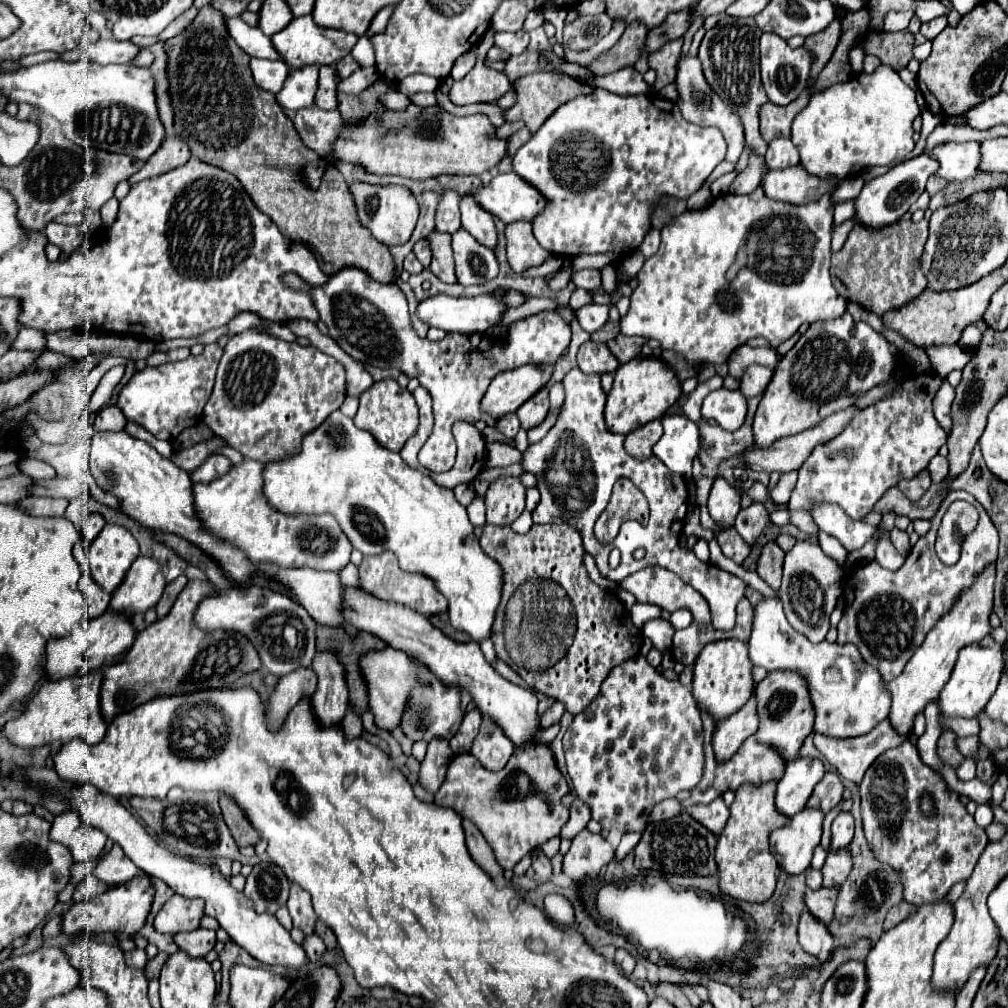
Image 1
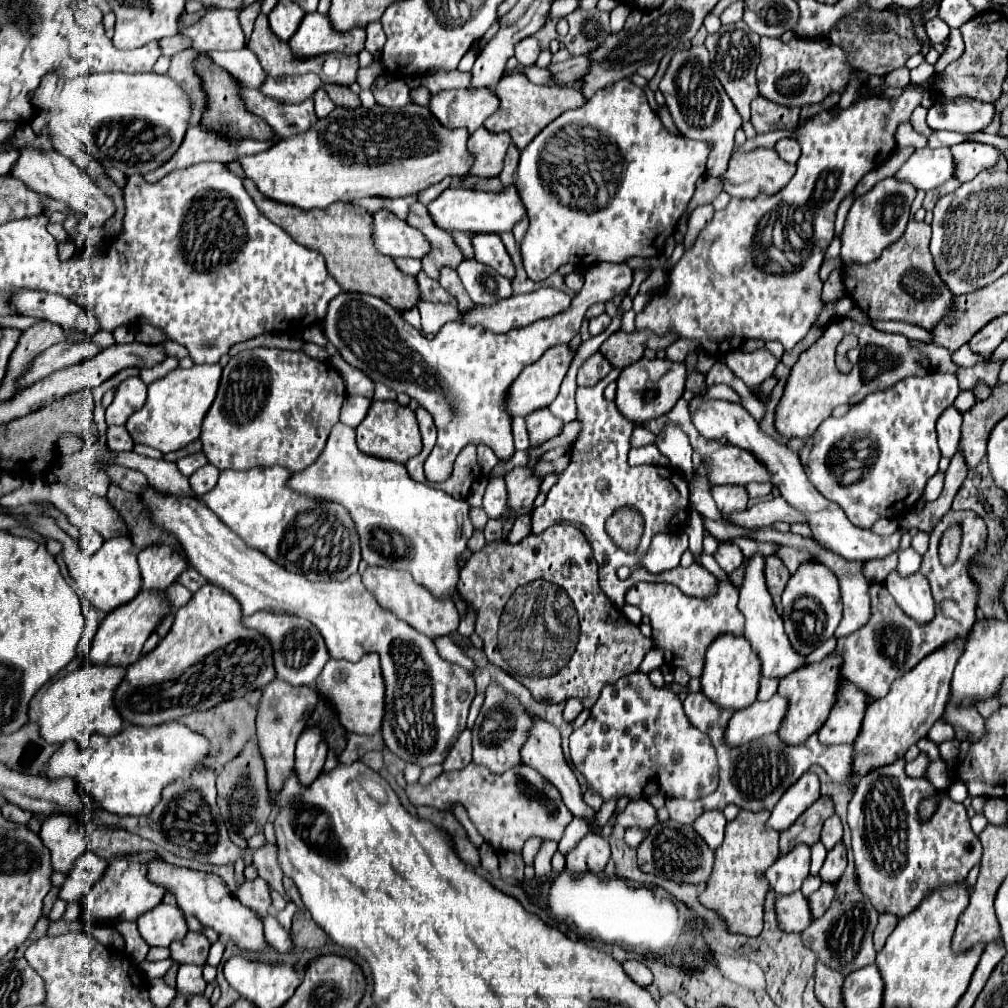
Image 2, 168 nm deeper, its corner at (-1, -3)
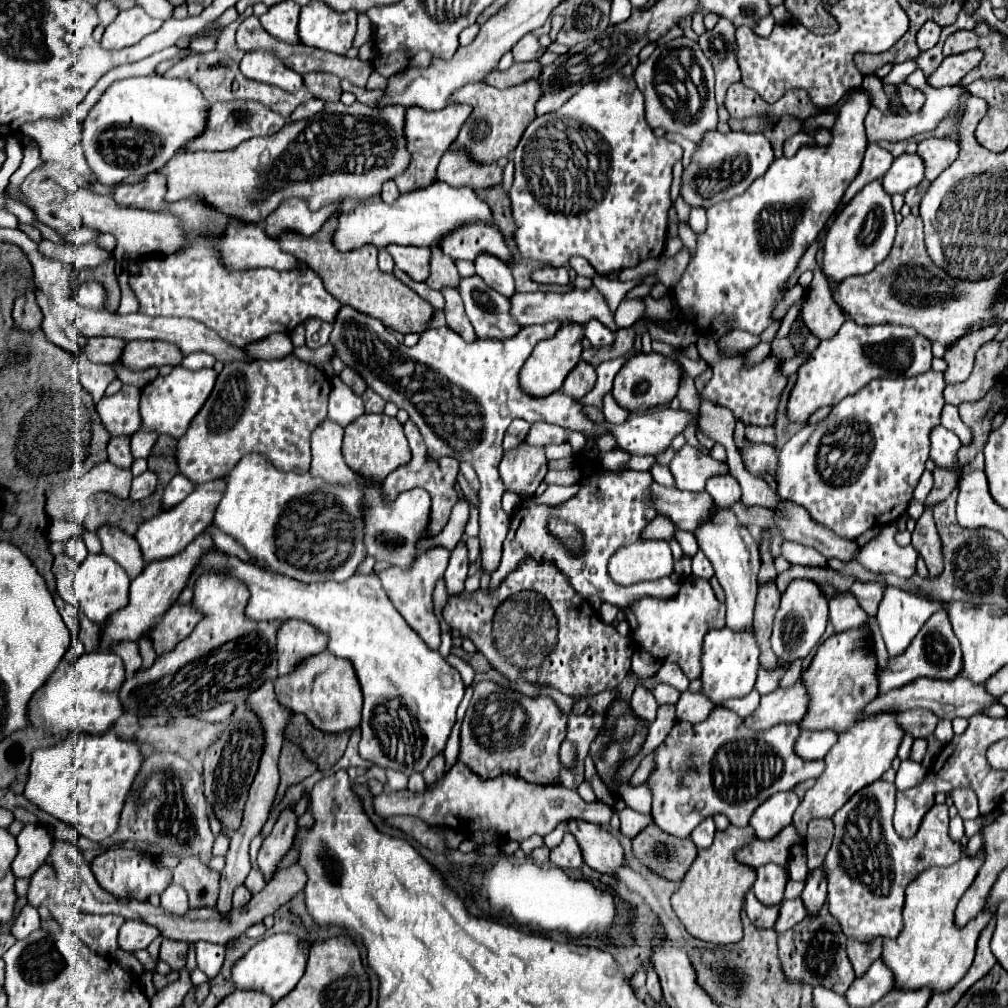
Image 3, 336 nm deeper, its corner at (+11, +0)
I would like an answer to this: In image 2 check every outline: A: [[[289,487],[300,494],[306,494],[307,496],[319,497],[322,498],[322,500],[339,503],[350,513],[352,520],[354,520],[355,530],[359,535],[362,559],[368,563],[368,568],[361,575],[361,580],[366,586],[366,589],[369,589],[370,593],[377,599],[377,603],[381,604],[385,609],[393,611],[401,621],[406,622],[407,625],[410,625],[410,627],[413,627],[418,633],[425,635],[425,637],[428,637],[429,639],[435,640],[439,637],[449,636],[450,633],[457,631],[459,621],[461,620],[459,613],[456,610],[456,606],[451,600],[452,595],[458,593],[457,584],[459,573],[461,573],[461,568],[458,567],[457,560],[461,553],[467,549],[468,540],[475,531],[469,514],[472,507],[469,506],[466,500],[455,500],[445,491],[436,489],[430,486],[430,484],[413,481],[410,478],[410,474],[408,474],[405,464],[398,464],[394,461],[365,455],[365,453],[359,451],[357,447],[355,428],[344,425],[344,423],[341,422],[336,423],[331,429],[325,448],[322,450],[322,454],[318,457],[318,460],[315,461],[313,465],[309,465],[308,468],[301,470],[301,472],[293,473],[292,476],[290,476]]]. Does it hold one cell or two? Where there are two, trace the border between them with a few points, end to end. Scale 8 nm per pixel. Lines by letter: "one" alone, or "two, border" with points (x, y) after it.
A: two, border (368, 566), (405, 569), (416, 582), (423, 584), (435, 596), (450, 598)

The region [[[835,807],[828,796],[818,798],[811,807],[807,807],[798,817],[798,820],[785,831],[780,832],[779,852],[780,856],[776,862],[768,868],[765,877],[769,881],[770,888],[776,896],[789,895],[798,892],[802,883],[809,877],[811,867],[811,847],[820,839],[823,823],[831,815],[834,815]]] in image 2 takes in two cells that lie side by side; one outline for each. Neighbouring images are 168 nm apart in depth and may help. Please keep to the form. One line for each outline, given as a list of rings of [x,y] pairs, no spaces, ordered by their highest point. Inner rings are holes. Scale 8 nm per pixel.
[[[828,796],[818,798],[811,807],[807,807],[802,812],[789,829],[780,832],[780,856],[787,855],[798,845],[814,846],[820,839],[823,823],[834,813],[835,807],[832,799]]]
[[[802,844],[795,846],[787,855],[778,856],[776,862],[766,871],[765,877],[776,896],[789,895],[802,888],[803,881],[809,877],[810,867],[811,847]]]

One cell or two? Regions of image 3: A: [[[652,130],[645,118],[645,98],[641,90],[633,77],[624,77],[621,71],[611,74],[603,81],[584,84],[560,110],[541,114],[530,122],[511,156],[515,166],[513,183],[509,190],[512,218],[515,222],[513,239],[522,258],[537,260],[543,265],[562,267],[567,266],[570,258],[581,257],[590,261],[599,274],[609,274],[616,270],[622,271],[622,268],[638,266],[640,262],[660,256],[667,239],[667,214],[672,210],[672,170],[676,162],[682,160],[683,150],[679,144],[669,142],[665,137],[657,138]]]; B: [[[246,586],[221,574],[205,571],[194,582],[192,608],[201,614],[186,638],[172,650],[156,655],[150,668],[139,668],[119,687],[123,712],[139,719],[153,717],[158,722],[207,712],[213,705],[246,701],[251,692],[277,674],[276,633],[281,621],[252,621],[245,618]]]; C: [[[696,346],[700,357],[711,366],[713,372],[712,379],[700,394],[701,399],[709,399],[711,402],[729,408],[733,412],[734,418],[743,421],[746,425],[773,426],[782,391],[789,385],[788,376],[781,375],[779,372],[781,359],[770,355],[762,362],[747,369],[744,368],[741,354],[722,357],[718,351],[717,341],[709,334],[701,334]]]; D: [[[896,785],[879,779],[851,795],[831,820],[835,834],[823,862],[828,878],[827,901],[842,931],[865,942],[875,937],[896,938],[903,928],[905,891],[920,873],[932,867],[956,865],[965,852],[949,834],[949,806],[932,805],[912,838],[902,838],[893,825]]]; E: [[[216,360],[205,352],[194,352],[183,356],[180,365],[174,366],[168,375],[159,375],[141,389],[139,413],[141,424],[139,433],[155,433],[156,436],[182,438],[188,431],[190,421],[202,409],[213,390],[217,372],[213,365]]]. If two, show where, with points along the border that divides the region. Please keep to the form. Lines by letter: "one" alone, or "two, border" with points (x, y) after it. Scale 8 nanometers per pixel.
A: one
B: one
C: one
D: one
E: two, border (180, 365), (189, 369), (199, 369), (205, 366), (212, 367)

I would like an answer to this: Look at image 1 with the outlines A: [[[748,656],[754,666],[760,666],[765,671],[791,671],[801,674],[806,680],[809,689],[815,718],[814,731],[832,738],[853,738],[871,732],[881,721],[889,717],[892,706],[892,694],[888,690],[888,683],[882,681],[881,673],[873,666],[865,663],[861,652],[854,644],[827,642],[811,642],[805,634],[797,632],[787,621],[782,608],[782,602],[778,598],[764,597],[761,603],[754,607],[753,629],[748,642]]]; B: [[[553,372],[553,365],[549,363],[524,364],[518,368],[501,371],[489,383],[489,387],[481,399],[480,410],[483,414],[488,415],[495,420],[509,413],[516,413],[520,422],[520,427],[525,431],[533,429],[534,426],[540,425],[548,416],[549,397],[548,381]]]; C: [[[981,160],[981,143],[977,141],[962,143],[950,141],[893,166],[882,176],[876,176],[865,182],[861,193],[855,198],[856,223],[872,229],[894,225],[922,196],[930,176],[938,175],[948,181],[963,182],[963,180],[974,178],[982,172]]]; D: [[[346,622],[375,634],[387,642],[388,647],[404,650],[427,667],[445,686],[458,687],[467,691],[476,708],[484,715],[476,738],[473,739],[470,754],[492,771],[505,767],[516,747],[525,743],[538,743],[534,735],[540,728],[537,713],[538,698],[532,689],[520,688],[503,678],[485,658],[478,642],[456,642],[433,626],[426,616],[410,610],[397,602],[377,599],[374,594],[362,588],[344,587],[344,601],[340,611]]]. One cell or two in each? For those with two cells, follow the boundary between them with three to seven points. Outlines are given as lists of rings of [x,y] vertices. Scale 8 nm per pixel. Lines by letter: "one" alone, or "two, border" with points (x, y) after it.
A: one
B: two, border (547, 385), (543, 385), (529, 397), (516, 412)
C: two, border (926, 151), (937, 162), (936, 174)
D: two, border (484, 717), (488, 717), (516, 746)

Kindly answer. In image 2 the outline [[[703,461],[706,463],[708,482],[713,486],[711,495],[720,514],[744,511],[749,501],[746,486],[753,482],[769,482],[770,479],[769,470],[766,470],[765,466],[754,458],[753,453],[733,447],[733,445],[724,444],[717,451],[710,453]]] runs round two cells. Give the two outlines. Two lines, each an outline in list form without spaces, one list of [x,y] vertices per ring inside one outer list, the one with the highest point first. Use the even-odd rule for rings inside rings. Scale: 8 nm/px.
[[[724,444],[704,460],[710,485],[742,485],[769,482],[769,470],[753,453]]]
[[[742,485],[713,486],[711,495],[720,514],[742,512],[747,508],[749,501],[746,486]]]

